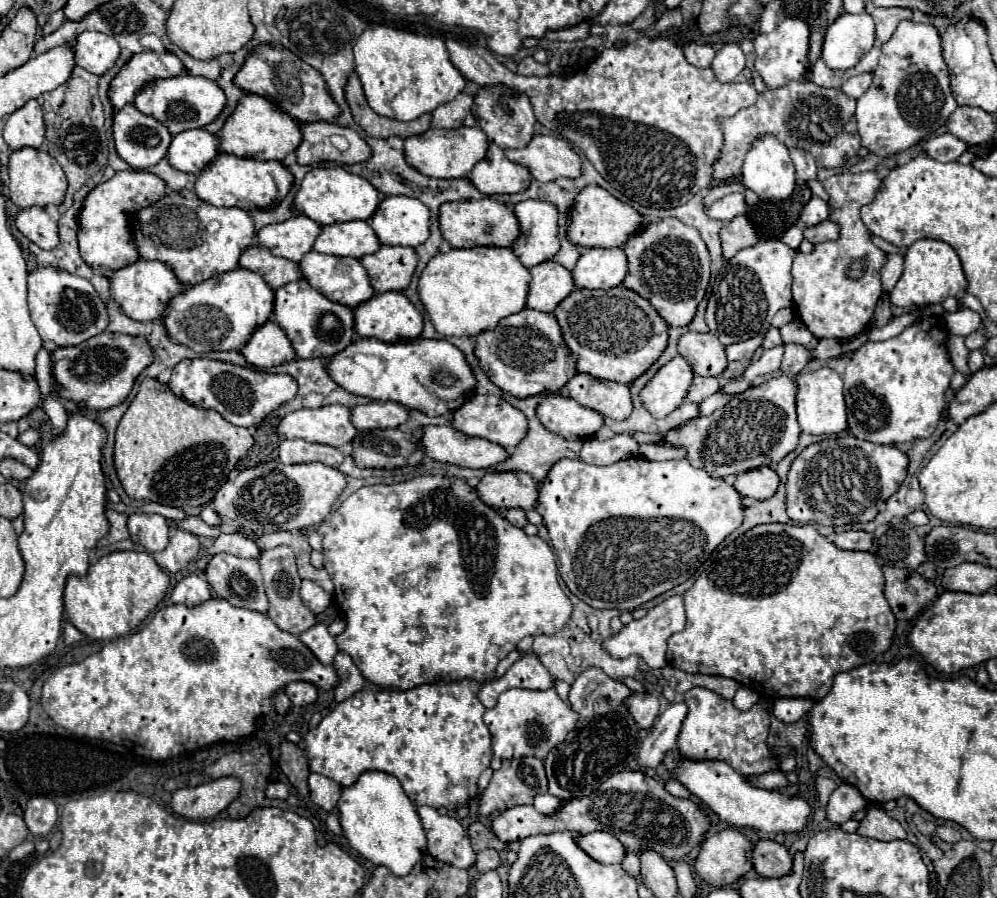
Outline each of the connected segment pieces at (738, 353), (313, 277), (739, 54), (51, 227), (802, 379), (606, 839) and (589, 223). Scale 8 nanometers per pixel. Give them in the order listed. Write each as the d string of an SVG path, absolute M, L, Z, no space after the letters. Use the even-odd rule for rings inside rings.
M763 336L749 338L747 342L737 342L737 344L727 346L727 358L729 360L751 360L753 352L761 346L761 340L763 340Z
M311 250L299 262L299 270L305 276L305 280L315 290L319 290L325 298L329 298L331 302L345 304L349 308L355 308L359 302L365 302L367 298L371 298L375 294L375 290L369 284L367 272L363 270L363 266L359 264L357 258L339 258L339 256L333 256L333 254L319 254L319 252Z
M737 42L723 44L711 64L719 82L733 82L735 76L745 68L745 54Z
M39 206L19 210L19 214L15 216L15 226L25 238L45 250L51 250L59 244L57 222L53 222L49 214Z
M823 366L813 372L803 372L797 378L799 394L797 394L797 416L801 430L807 434L815 436L831 436L839 434L847 428L847 408L845 408L845 398L843 398L843 380L841 376Z
M593 832L579 836L579 846L601 864L623 862L627 850L611 832Z
M591 184L585 186L575 196L567 222L567 238L581 248L615 248L615 246L623 246L623 242L627 242L627 238L635 234L639 226L643 226L643 216L637 210L617 200L605 188Z

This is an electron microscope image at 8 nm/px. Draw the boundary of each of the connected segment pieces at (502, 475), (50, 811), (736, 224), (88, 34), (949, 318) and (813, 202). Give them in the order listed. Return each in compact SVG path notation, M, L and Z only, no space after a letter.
M489 472L481 478L477 490L483 502L503 508L531 510L537 506L541 484L527 472Z
M39 795L31 797L25 808L25 824L35 836L47 836L57 822L57 806L50 798Z
M737 216L733 220L729 220L723 228L721 228L721 244L723 244L723 258L731 260L739 250L749 248L757 242L757 234L751 226L751 222L747 220L747 216Z
M85 30L77 34L75 40L77 40L73 44L75 64L89 70L91 74L101 76L115 64L119 56L119 44L109 34Z
M957 310L953 314L945 314L945 324L949 328L951 334L957 334L957 336L969 336L971 332L979 330L981 326L981 316L973 310Z
M813 196L813 198L807 202L807 206L803 208L803 212L801 212L801 216L799 216L799 224L801 224L803 228L811 228L811 226L821 224L821 222L827 220L827 218L829 218L829 206L827 206L821 198Z

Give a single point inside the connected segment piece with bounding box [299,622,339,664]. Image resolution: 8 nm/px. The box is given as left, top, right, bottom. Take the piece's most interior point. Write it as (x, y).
(317, 639)

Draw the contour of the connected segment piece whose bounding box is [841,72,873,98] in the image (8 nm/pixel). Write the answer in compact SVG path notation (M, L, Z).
M867 72L867 74L859 74L859 76L853 76L853 78L849 78L843 86L841 86L841 90L847 94L847 96L853 96L853 98L859 98L869 86L871 86L871 74Z

